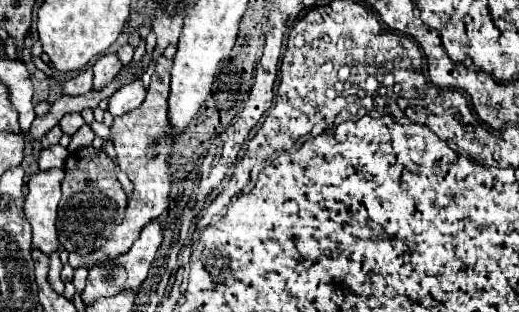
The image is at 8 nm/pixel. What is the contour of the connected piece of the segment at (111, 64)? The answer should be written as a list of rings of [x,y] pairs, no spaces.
[[[114,53],[100,57],[96,61],[96,65],[92,67],[92,71],[94,71],[94,91],[100,91],[104,85],[108,85],[116,77],[120,67],[122,67],[122,63],[118,61],[118,57]]]

